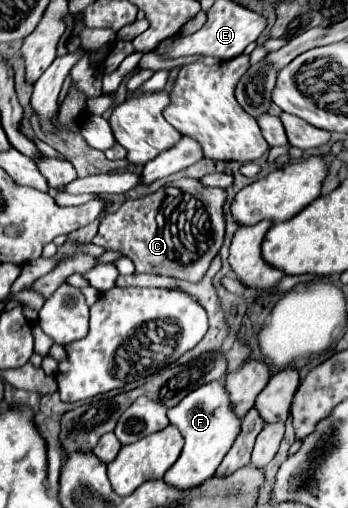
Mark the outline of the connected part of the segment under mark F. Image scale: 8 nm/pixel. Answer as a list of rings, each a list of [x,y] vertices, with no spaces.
[[[210,382],[196,390],[192,390],[186,398],[180,400],[174,408],[168,410],[168,420],[180,430],[184,436],[184,448],[180,458],[170,466],[170,470],[164,474],[164,482],[168,486],[174,486],[178,490],[192,490],[202,486],[208,478],[214,476],[216,468],[220,466],[222,458],[230,450],[232,442],[238,436],[240,420],[234,416],[230,408],[230,400],[226,396],[222,382]]]

